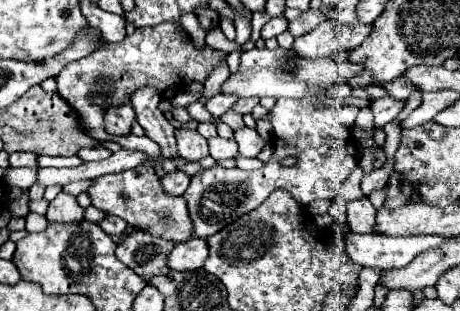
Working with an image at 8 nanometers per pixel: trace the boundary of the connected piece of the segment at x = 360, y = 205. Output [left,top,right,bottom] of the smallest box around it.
[347,197,379,235]

